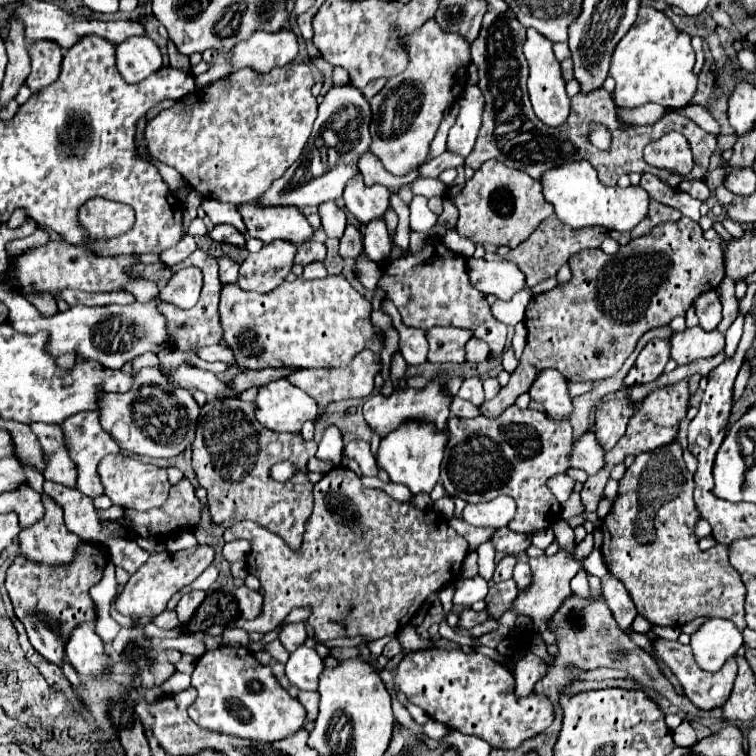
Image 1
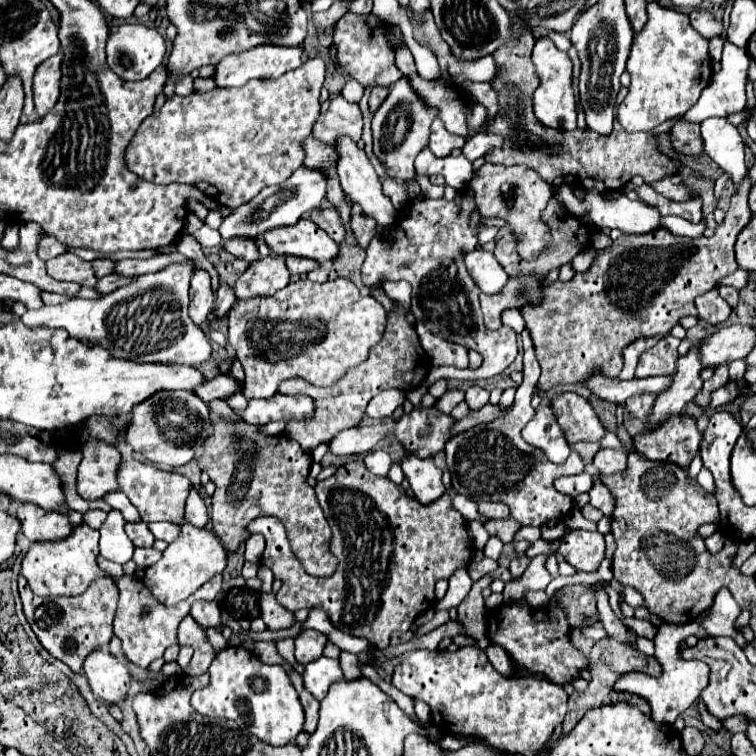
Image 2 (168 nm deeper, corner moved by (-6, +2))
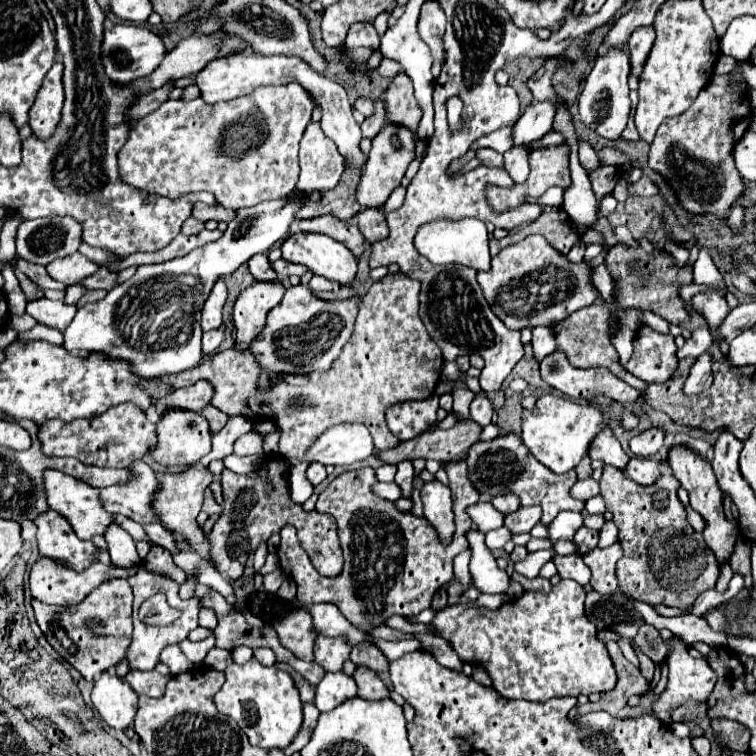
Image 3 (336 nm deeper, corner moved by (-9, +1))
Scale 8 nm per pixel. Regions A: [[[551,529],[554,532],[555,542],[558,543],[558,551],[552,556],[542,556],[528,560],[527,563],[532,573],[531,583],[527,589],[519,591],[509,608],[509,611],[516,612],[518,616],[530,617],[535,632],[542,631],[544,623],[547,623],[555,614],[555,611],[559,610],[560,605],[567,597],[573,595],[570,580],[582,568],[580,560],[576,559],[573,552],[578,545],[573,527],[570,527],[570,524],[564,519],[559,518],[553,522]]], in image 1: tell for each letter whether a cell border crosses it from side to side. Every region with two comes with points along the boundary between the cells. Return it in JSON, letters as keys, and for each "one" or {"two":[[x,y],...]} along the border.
{"A":"one"}

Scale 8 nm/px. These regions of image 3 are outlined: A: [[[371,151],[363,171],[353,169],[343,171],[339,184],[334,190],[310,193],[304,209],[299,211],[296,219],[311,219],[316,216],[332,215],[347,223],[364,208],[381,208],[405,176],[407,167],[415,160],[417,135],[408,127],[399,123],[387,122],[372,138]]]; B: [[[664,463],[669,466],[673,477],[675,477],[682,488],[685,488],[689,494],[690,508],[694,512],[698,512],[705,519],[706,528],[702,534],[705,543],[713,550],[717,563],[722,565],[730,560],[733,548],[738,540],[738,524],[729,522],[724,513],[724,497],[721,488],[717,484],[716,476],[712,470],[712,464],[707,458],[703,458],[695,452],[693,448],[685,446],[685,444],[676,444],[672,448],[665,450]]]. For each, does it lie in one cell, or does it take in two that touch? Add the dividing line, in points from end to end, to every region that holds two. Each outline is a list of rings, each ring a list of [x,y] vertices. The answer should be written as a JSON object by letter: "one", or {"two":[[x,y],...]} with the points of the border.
{"A":{"two":[[361,172],[355,195],[357,202],[362,208]]},"B":"one"}

